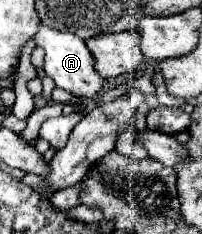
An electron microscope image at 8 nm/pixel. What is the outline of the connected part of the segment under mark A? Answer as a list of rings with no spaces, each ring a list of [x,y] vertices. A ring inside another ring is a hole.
[[[40,24],[38,32],[36,32],[36,42],[38,46],[44,48],[46,52],[46,58],[44,58],[44,72],[56,82],[58,88],[78,96],[78,98],[98,98],[104,90],[104,82],[106,78],[102,78],[98,72],[96,72],[96,62],[92,58],[92,52],[88,50],[86,42],[82,38],[78,38],[76,34],[70,34],[70,32],[58,32],[58,30],[52,30],[44,24]]]

